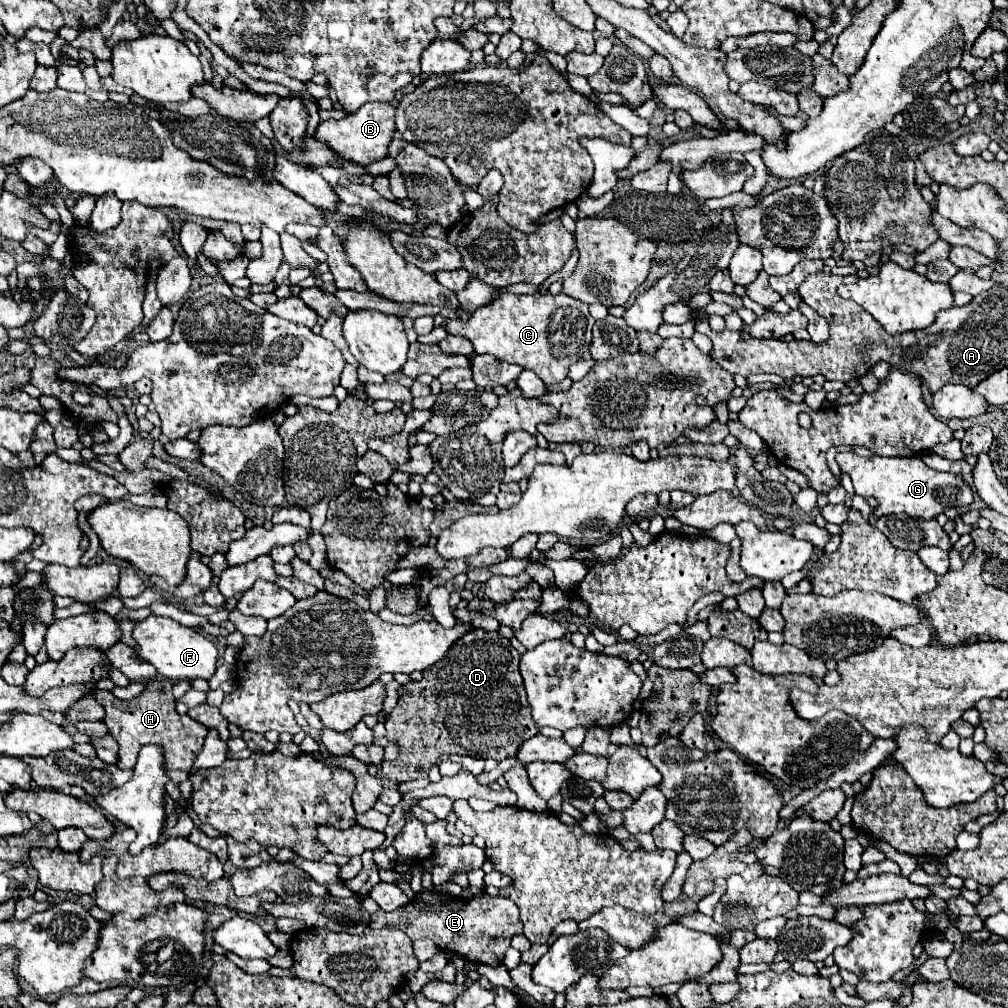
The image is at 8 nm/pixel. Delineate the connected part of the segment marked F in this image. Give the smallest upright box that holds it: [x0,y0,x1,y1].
[133,614,219,680]

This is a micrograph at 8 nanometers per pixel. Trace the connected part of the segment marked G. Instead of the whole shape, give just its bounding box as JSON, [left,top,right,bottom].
[835,454,973,518]

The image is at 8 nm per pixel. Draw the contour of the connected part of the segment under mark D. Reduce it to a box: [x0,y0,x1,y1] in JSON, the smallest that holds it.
[381,628,539,782]

